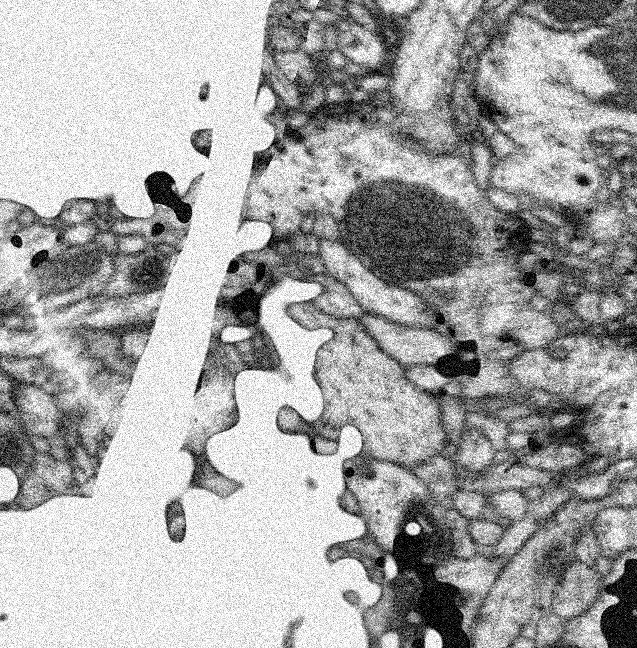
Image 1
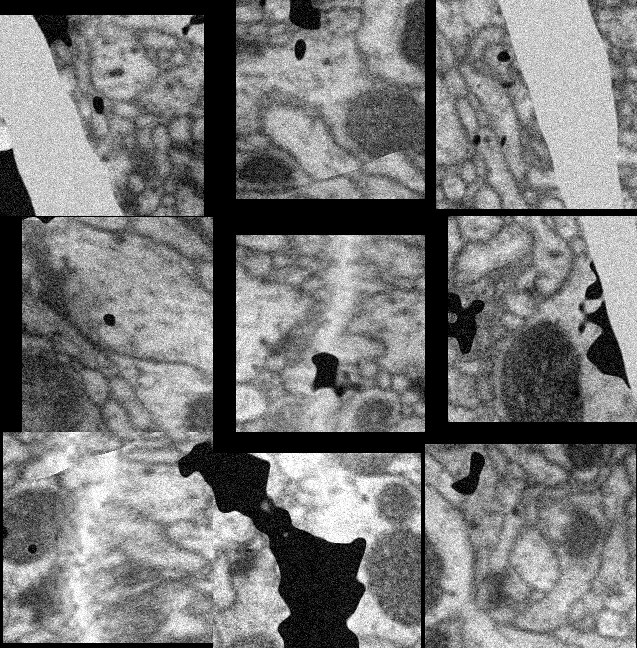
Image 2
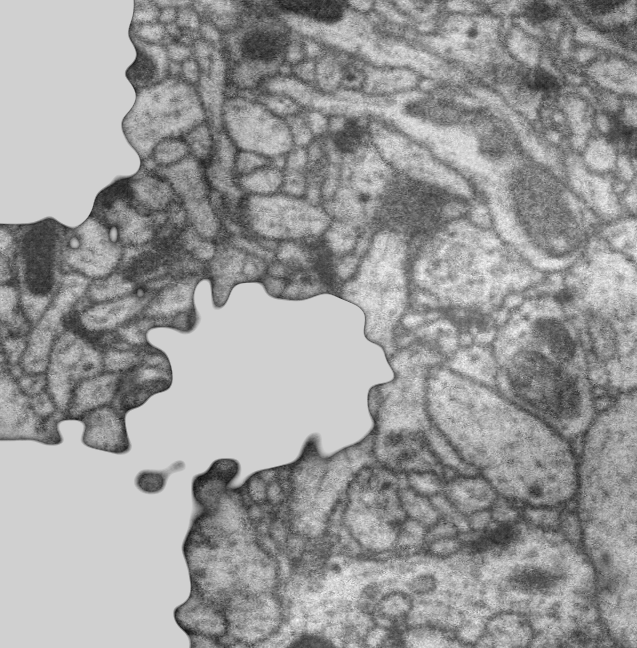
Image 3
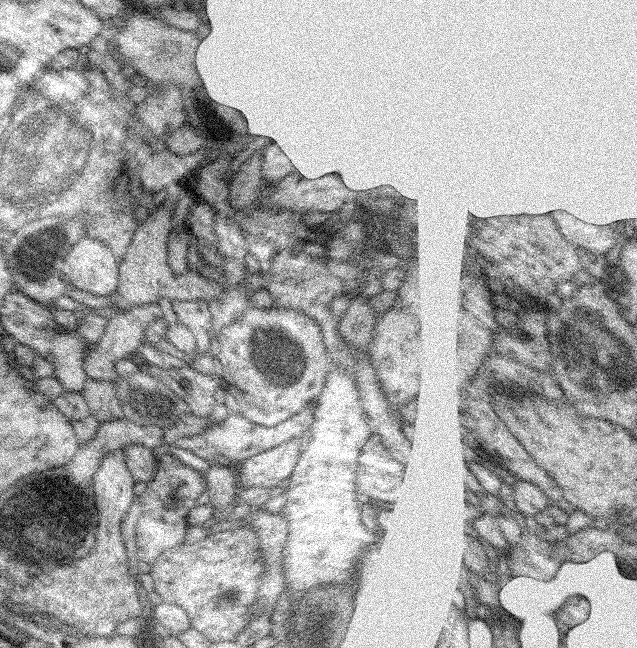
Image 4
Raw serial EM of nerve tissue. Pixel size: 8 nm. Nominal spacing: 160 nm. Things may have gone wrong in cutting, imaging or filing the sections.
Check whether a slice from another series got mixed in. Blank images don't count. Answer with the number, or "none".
none

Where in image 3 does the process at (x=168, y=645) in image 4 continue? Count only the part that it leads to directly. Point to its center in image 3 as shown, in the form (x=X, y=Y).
(x=522, y=569)

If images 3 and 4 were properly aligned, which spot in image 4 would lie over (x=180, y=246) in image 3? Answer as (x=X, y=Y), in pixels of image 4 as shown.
(x=161, y=258)

